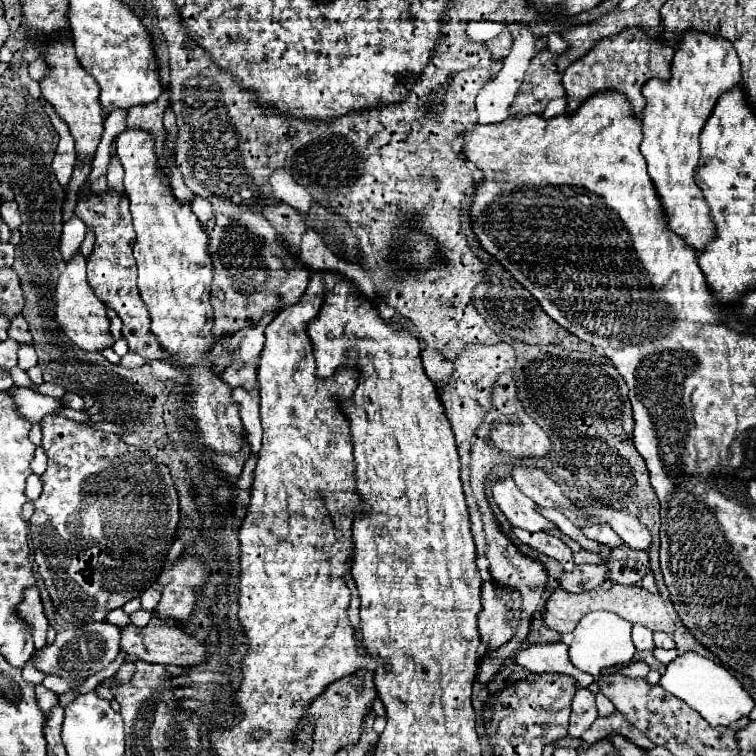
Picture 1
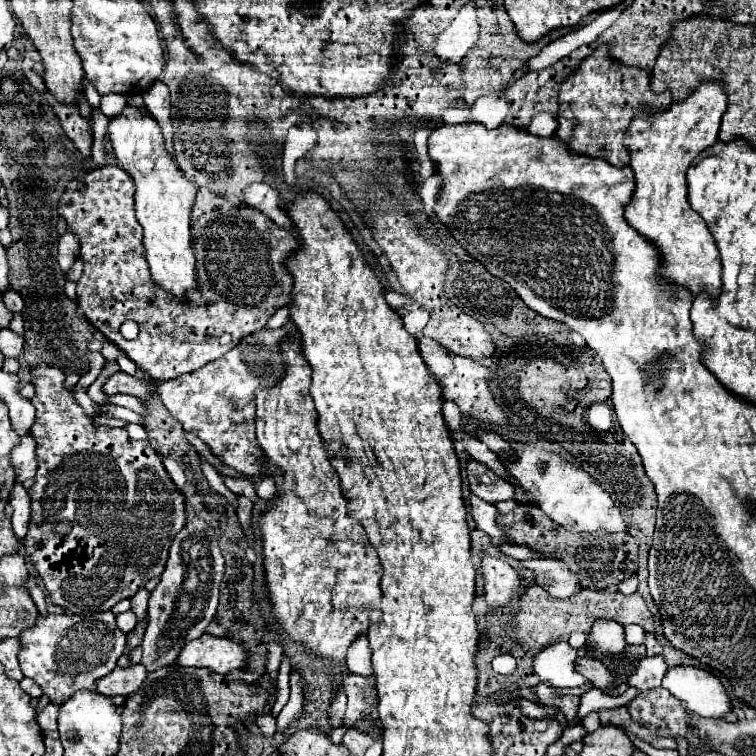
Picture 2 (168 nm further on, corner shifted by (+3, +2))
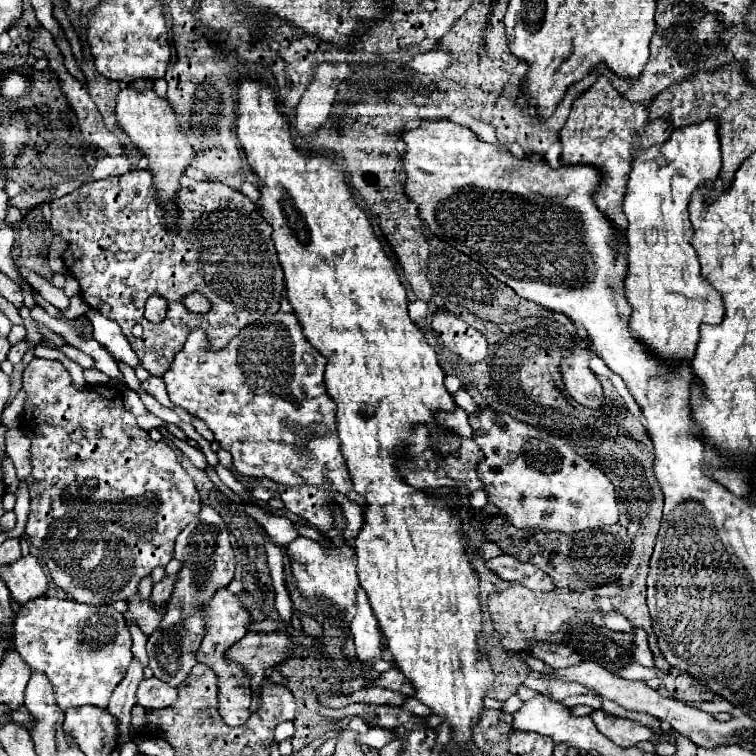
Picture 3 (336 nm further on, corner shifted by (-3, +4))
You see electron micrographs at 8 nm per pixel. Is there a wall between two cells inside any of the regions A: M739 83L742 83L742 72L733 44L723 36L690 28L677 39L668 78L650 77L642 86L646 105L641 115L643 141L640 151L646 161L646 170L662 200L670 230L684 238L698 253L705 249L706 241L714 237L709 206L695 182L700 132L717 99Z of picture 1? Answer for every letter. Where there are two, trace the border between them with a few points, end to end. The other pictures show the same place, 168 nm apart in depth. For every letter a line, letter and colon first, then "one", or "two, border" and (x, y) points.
A: one

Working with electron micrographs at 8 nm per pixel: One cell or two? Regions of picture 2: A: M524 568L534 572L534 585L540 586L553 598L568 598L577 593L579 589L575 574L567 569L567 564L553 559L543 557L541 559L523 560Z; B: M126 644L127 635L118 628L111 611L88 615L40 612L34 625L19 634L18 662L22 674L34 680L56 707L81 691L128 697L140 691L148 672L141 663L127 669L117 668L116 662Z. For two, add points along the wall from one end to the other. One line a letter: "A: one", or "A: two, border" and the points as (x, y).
A: one
B: two, border (116, 668), (96, 683), (96, 691)

